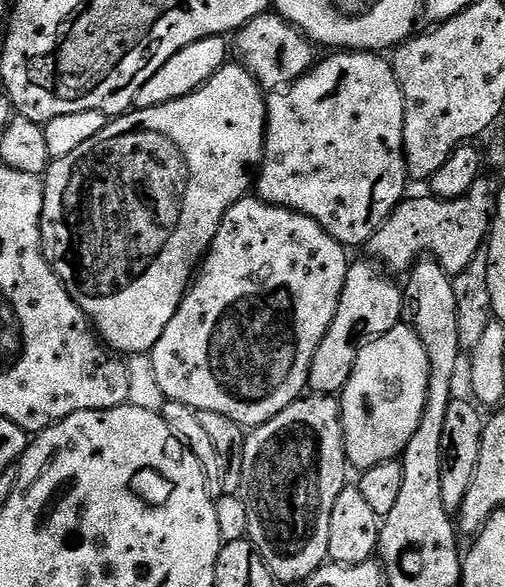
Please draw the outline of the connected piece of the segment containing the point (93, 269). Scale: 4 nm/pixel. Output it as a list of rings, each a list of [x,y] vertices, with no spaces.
[[[225,64],[211,80],[202,84],[190,96],[182,96],[182,100],[174,100],[158,108],[133,109],[127,114],[113,117],[108,125],[102,128],[102,132],[94,136],[94,140],[86,140],[82,148],[70,152],[70,156],[55,159],[49,165],[42,178],[44,207],[40,217],[40,249],[44,252],[45,260],[52,265],[52,271],[60,277],[60,283],[64,285],[74,304],[82,308],[82,312],[92,323],[97,335],[113,351],[131,356],[149,353],[156,347],[162,332],[166,332],[166,324],[170,324],[174,312],[178,312],[181,300],[188,293],[194,271],[201,265],[204,255],[208,253],[208,247],[212,245],[214,236],[218,232],[220,221],[235,202],[249,193],[248,170],[255,171],[264,158],[264,129],[267,123],[266,94],[256,83],[256,77],[244,66]]]

